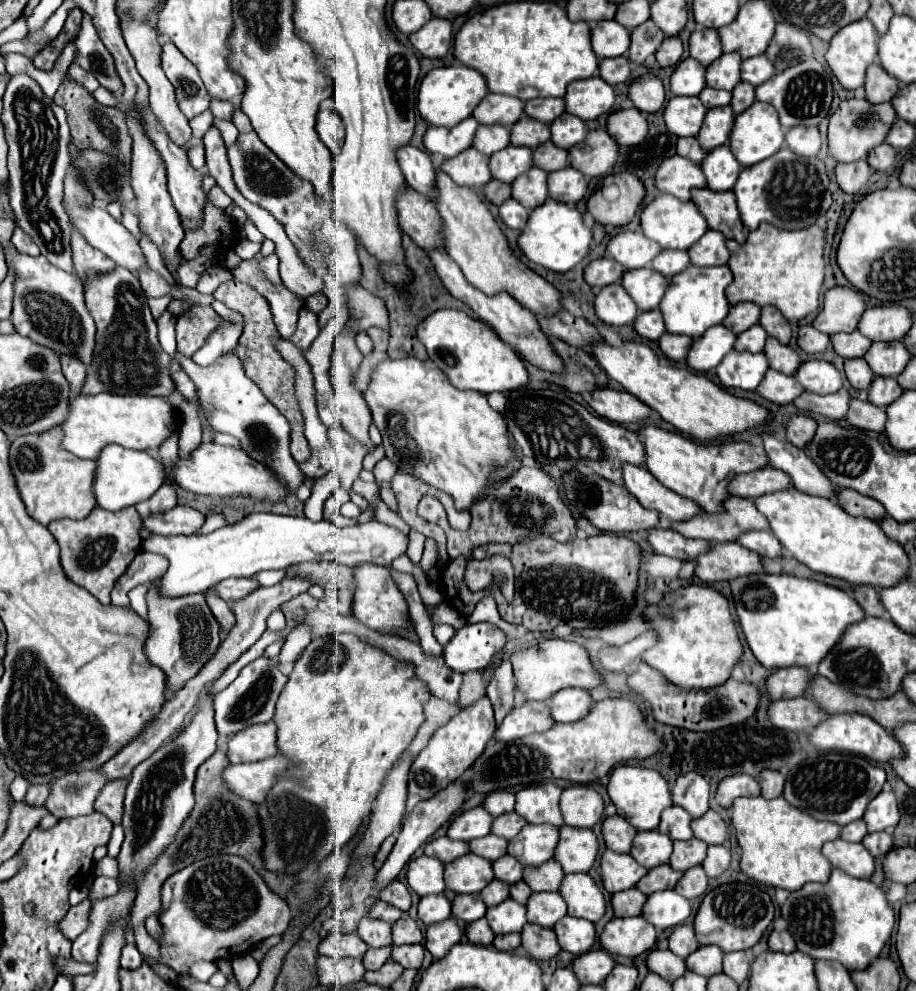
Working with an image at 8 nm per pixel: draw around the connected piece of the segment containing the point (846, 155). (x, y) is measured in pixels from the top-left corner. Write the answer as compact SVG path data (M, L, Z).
M851 98L839 104L839 108L829 118L829 154L837 162L855 162L863 160L871 148L885 142L885 136L895 122L895 110L889 102L885 104L867 104L865 98Z

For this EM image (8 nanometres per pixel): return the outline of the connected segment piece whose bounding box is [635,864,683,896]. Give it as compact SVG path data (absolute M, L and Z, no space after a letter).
M663 864L663 866L657 866L657 868L651 868L643 880L639 880L635 884L635 888L639 888L643 894L653 894L653 892L659 892L659 890L669 890L669 888L675 888L675 884L679 882L683 874L673 870L669 864Z

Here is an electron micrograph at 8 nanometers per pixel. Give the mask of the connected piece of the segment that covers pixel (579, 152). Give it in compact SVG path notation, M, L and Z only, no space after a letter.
M589 130L587 138L569 150L569 160L583 176L601 178L611 174L617 160L617 144L605 130Z

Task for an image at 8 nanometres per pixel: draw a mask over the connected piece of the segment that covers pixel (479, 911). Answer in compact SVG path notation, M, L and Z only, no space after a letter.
M457 894L453 900L453 916L463 922L473 922L483 918L487 912L487 906L483 900L479 900L477 894Z

